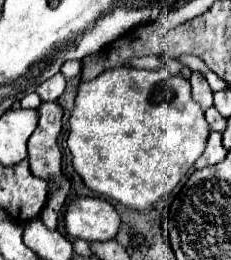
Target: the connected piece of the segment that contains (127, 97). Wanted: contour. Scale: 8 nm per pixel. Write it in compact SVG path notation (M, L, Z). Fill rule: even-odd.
M114 68L104 70L90 82L78 86L74 112L70 116L68 148L72 152L72 166L92 192L116 200L132 210L146 210L164 196L170 196L182 176L202 156L210 126L204 110L192 100L190 82L182 76L172 78L168 68L138 70Z

